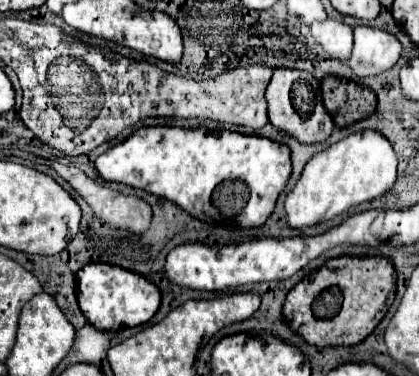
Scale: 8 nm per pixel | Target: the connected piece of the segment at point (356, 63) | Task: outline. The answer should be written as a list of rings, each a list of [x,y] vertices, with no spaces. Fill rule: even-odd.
[[[374,27],[354,29],[354,51],[348,59],[348,67],[356,79],[380,75],[394,67],[400,59],[400,41],[390,33]]]

